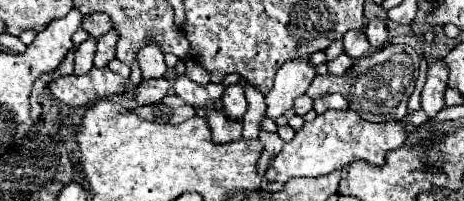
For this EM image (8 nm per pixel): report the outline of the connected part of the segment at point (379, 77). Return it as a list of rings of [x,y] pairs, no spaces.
[[[390,43],[384,49],[364,55],[342,77],[330,73],[316,75],[306,95],[310,99],[320,99],[324,95],[338,91],[350,101],[350,107],[368,121],[402,121],[408,115],[406,105],[408,105],[408,97],[414,91],[414,83],[418,79],[418,67],[420,67],[420,55],[410,45]]]

